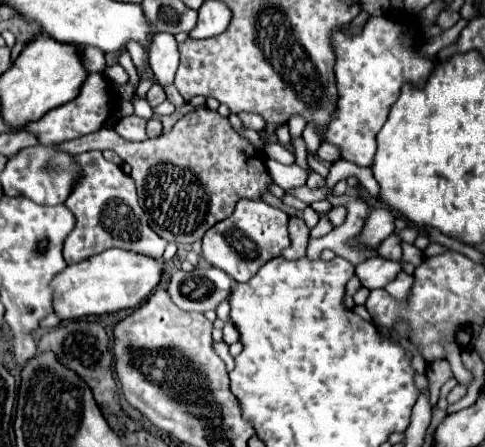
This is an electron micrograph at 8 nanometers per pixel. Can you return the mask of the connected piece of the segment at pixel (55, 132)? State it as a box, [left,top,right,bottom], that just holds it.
[24,73,114,145]

